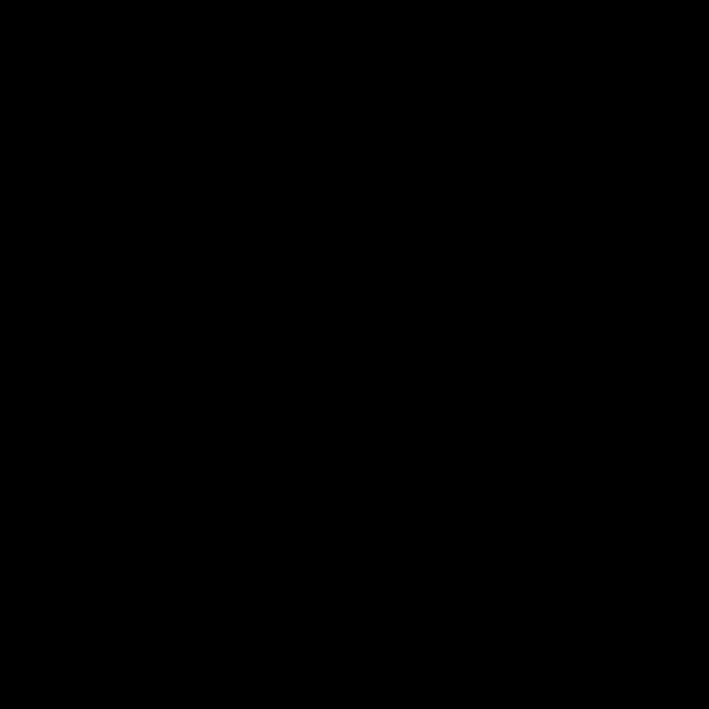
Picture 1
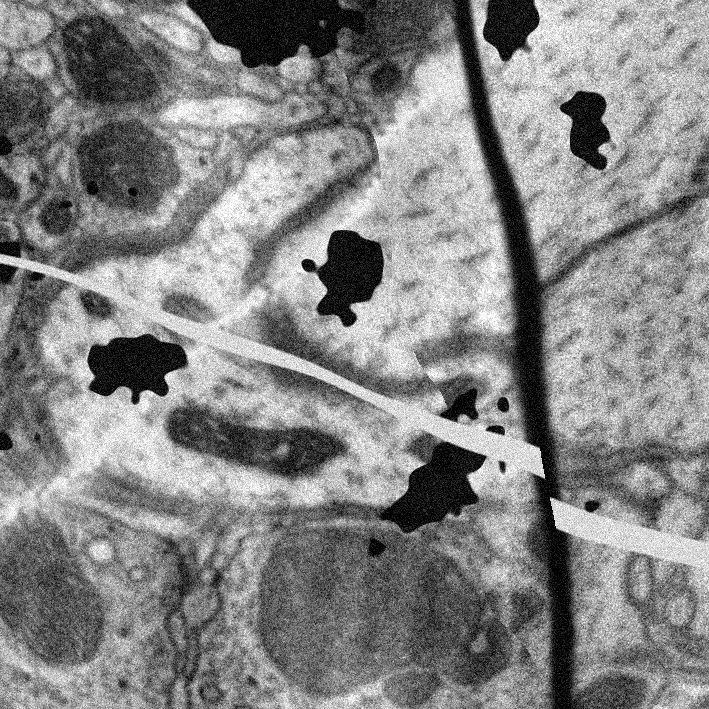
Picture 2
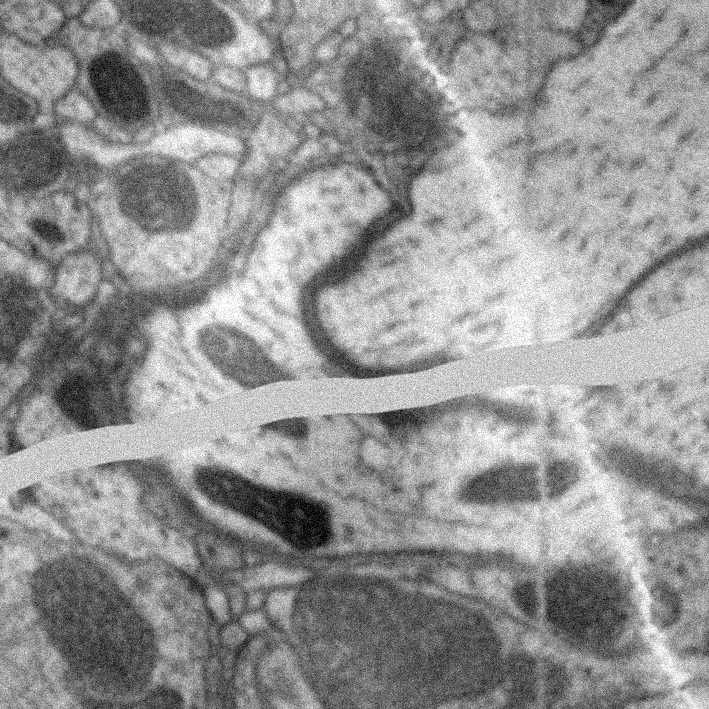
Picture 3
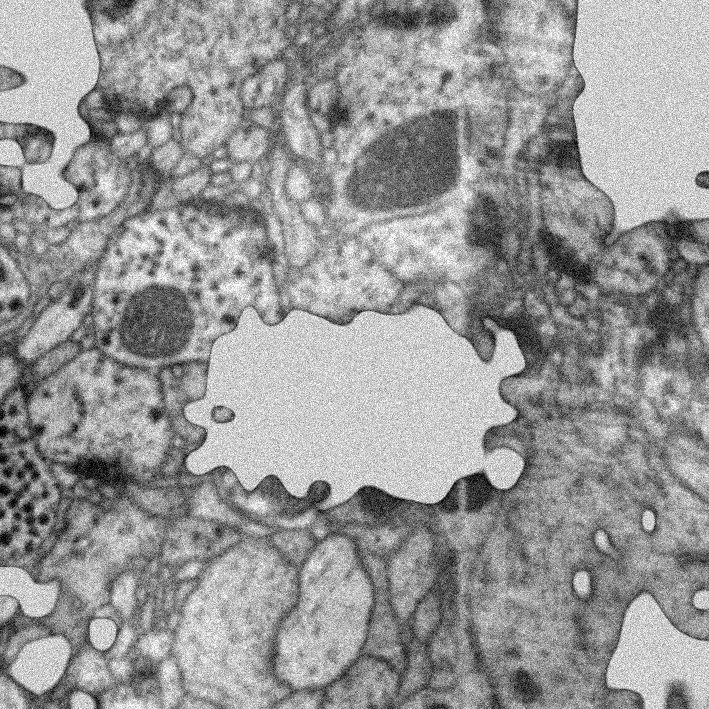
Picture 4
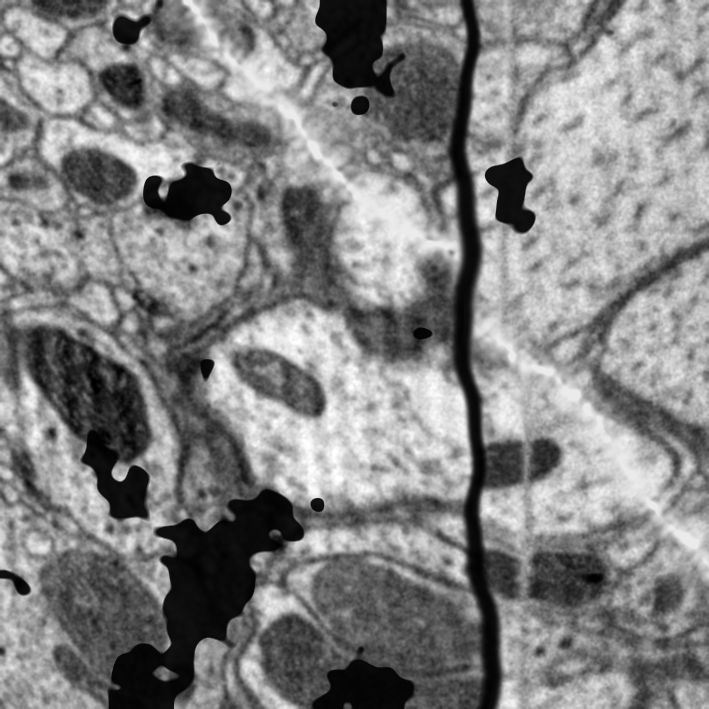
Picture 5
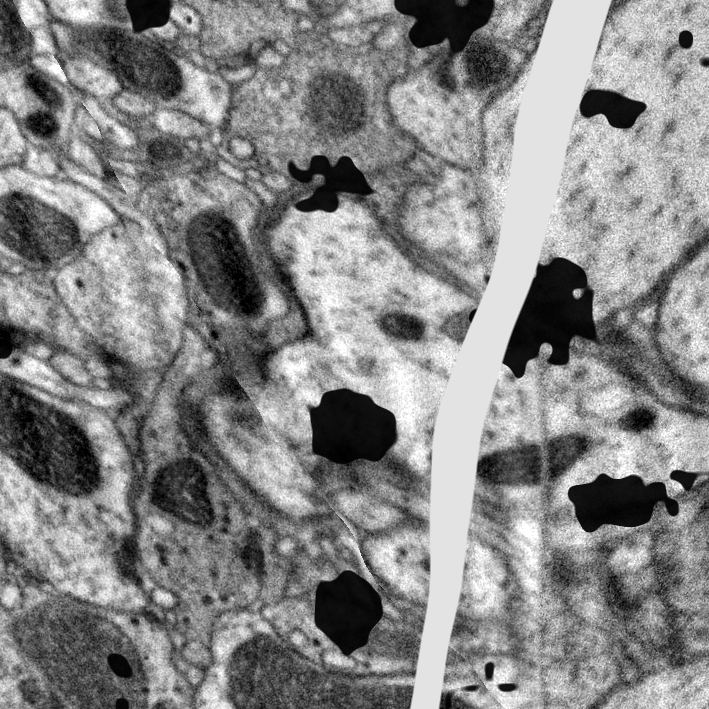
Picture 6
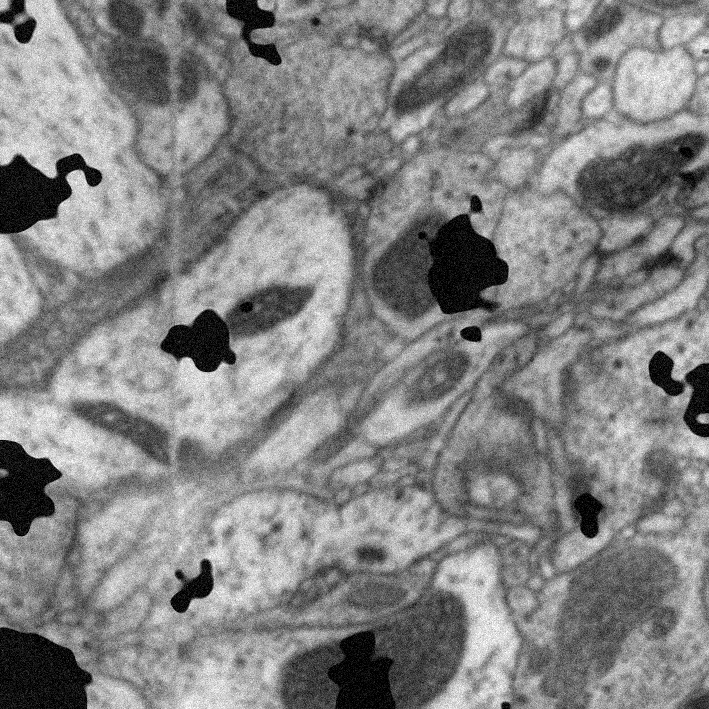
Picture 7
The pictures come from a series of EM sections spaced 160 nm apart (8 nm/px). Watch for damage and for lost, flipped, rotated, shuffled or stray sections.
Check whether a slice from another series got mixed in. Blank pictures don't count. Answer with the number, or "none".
4

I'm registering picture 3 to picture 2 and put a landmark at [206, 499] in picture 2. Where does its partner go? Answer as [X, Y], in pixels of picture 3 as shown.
[240, 555]

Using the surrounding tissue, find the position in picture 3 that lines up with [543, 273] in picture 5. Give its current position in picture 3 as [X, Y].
[561, 251]

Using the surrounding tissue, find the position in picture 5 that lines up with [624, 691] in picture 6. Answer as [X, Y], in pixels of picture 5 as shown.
[615, 700]

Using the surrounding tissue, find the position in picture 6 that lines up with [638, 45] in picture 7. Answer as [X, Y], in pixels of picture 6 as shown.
[5, 103]

